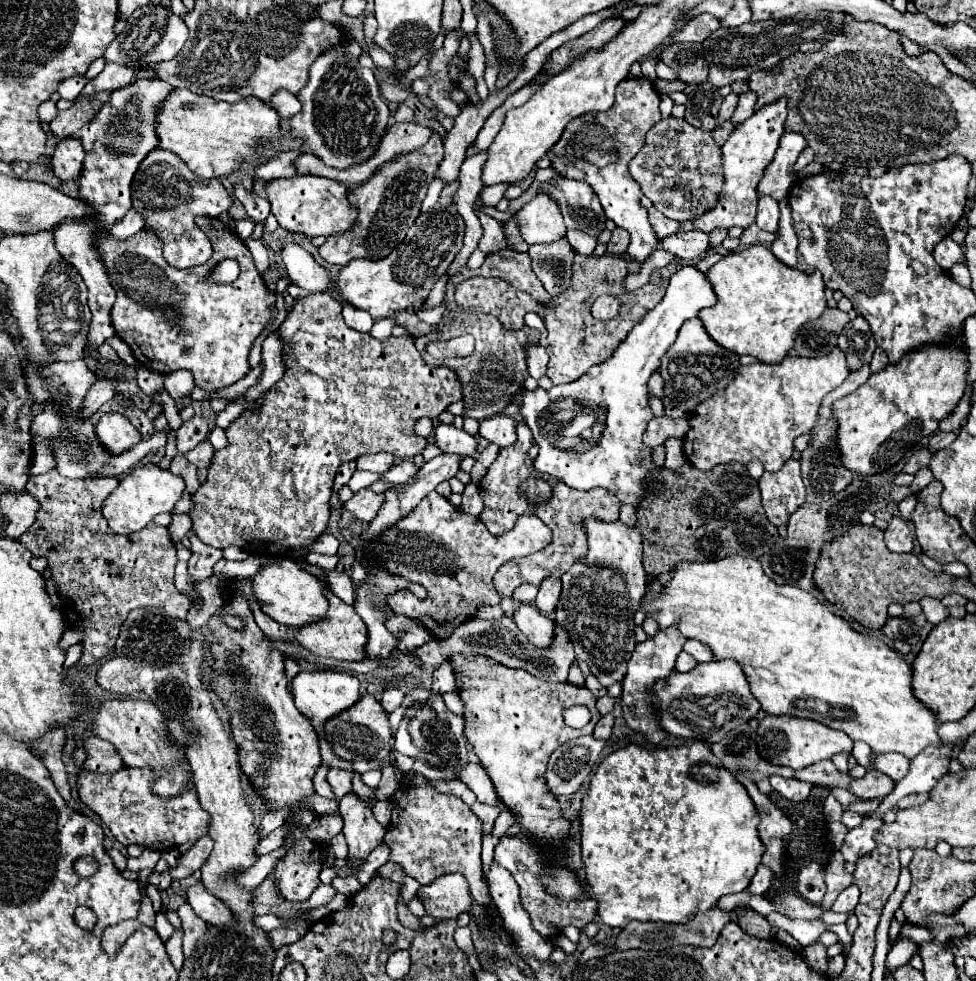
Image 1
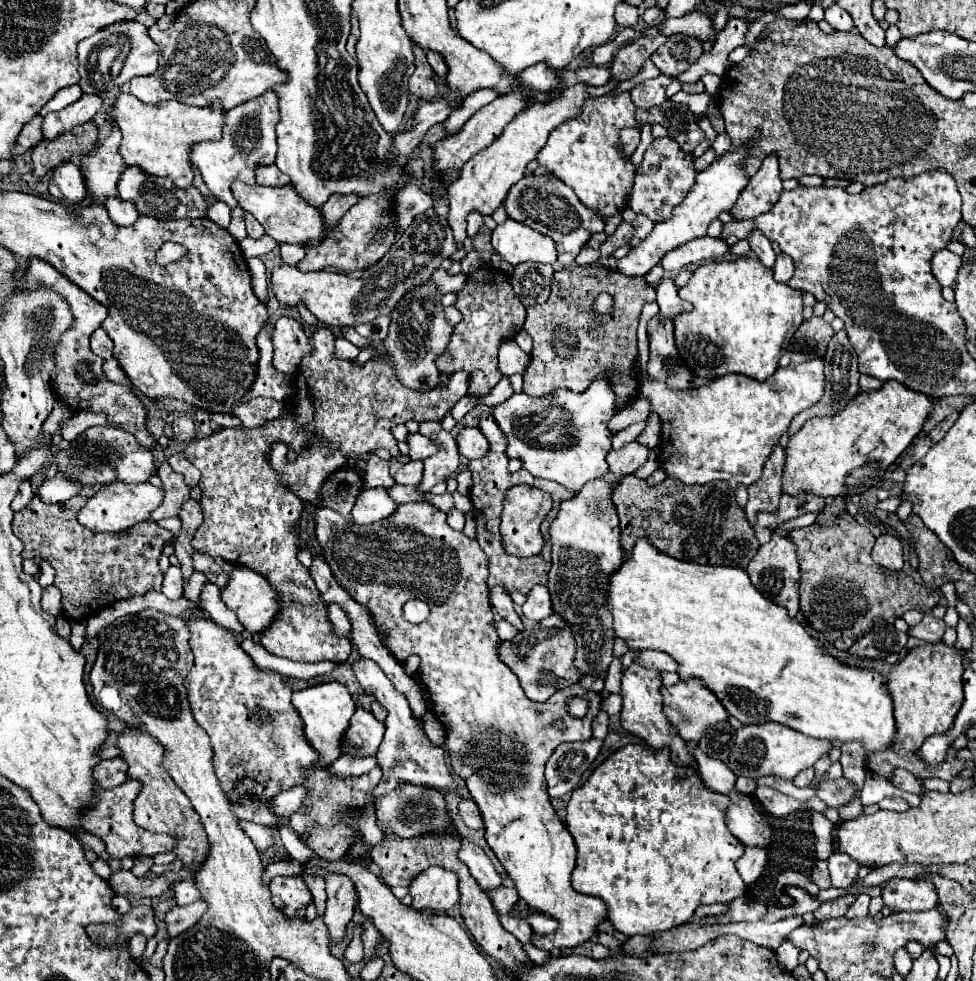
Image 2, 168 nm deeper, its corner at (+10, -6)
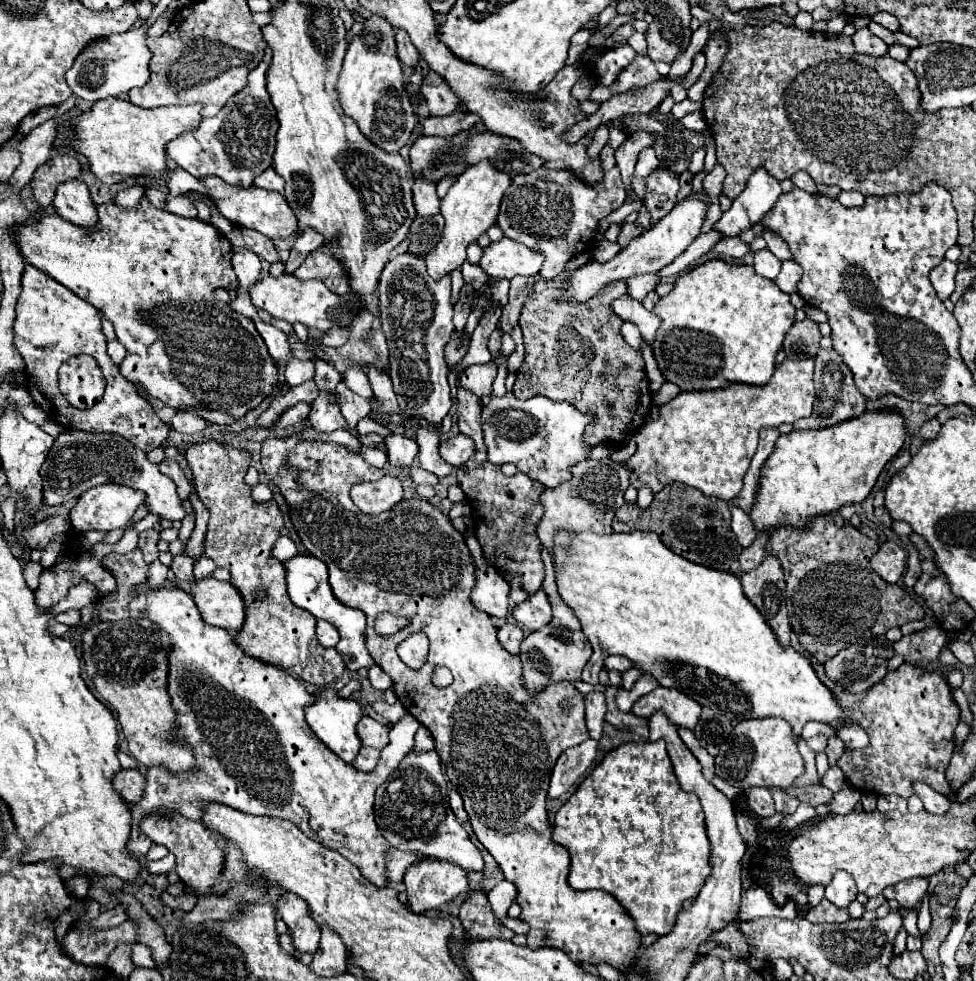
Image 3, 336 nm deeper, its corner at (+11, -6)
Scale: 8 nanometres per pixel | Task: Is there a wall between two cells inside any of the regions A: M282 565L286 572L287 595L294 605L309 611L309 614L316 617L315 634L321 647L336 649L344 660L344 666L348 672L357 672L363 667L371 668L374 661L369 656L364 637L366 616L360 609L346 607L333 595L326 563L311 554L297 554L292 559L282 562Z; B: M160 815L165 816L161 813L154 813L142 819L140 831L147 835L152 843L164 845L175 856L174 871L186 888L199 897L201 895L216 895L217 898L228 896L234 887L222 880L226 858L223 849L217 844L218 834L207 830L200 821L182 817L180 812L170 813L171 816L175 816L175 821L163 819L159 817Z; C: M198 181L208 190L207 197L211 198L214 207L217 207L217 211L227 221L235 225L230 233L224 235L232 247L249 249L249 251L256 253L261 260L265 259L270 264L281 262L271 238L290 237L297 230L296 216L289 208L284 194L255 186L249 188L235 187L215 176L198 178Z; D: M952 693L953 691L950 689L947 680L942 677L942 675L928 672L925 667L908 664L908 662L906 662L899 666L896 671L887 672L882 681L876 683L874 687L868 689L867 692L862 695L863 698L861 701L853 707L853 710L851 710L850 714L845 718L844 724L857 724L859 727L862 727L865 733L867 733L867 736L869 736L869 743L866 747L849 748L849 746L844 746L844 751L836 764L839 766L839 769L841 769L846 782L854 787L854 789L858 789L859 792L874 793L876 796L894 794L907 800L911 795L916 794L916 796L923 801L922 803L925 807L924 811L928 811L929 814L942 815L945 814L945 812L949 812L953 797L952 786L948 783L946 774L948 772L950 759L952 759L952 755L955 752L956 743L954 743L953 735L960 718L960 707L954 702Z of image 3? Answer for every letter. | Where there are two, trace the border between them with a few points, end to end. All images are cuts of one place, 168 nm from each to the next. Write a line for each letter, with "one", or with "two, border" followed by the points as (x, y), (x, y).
A: two, border (316, 619), (320, 618), (328, 621), (336, 629), (339, 638), (335, 647)
B: one
C: two, border (235, 225), (252, 228), (270, 238)
D: two, border (915, 793), (913, 785), (919, 781), (927, 783), (935, 790), (951, 795)

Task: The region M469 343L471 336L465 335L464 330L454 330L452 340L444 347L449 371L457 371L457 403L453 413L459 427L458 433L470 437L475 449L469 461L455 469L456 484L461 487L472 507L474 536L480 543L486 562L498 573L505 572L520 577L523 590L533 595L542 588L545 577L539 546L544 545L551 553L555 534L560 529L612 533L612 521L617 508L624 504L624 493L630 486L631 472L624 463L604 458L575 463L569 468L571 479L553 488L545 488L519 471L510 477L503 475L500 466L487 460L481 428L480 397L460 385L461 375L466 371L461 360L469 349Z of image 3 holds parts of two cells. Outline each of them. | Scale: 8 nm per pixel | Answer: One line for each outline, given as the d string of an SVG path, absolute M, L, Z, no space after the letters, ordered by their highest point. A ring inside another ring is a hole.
M454 330L452 340L444 347L444 357L449 371L457 371L457 403L453 413L459 427L458 433L470 437L475 449L469 461L455 469L456 484L461 487L466 500L472 507L474 536L480 543L486 562L498 573L505 572L511 576L520 577L523 590L533 595L542 588L545 577L545 568L539 549L542 543L537 537L536 526L544 512L540 495L546 488L519 471L510 477L505 476L500 466L493 465L487 460L481 428L480 397L460 385L461 375L466 371L461 360L469 349L469 343L471 343L471 336L465 335L464 330Z
M611 458L586 460L569 468L571 479L560 486L546 488L540 495L543 514L536 526L539 541L552 552L557 530L571 532L591 530L598 534L612 533L612 521L617 508L624 504L624 493L630 486L631 472L626 465L615 463Z

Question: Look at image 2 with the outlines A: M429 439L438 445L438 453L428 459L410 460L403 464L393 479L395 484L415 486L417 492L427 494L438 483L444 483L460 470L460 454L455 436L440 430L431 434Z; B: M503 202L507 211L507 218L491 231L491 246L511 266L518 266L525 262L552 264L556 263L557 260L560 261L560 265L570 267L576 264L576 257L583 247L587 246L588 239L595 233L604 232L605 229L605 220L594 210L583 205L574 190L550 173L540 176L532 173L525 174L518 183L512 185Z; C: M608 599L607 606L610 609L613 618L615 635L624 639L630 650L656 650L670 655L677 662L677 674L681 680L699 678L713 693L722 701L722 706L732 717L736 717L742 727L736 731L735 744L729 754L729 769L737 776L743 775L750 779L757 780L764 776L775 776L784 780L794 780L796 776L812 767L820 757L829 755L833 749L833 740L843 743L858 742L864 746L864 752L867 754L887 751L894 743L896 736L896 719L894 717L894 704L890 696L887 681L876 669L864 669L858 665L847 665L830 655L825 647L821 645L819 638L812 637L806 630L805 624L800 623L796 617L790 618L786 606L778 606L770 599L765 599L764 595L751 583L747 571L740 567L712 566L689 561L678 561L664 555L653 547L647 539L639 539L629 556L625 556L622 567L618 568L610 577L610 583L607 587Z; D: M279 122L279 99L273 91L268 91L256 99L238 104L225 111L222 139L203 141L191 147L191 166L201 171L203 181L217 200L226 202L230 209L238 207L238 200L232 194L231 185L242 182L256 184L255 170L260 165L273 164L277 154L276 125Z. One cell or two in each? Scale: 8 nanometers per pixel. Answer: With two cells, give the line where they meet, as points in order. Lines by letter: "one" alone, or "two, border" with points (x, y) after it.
A: two, border (423, 460), (422, 475), (416, 486)
B: two, border (507, 218), (510, 217), (521, 221), (546, 234), (554, 243), (557, 259)
C: two, border (743, 724), (773, 721), (789, 726), (809, 736), (825, 738), (831, 741)
D: one

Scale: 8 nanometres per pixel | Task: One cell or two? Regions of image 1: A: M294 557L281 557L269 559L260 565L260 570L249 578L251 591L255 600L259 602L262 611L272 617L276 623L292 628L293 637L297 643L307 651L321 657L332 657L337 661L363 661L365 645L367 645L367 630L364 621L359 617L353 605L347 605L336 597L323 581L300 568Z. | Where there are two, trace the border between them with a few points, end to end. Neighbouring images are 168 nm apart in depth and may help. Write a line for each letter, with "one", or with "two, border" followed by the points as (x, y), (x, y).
A: two, border (326, 587), (323, 590), (327, 604), (325, 614), (312, 622), (293, 629)

